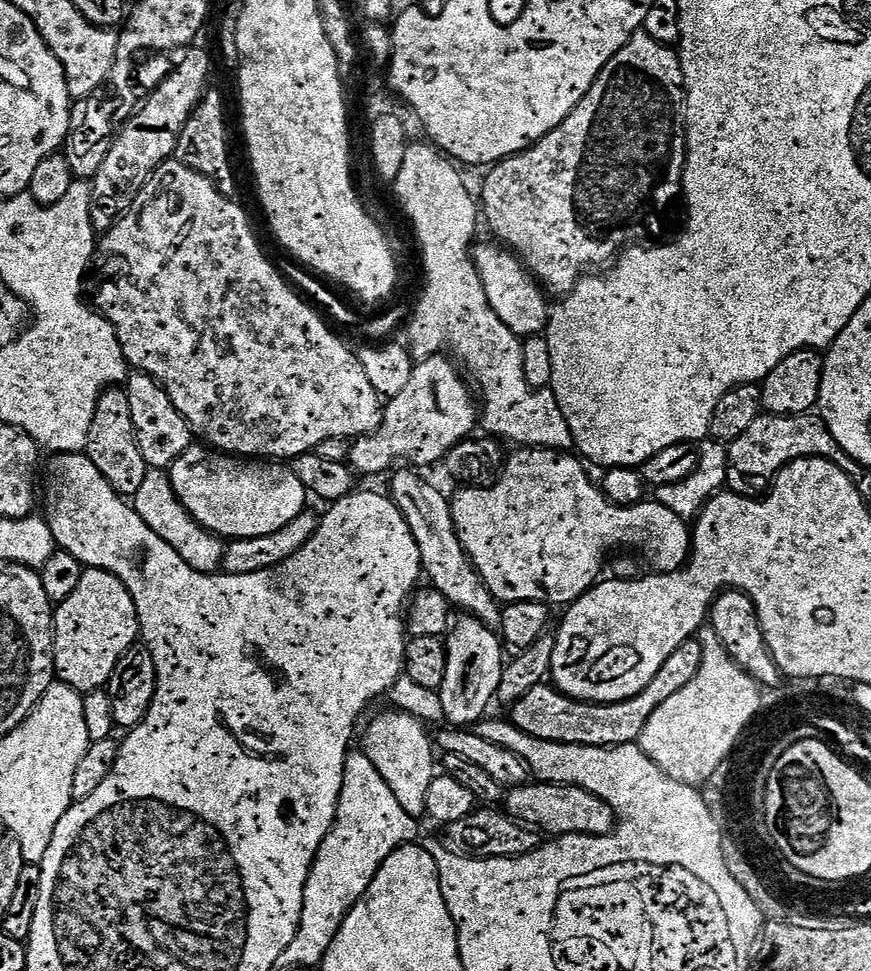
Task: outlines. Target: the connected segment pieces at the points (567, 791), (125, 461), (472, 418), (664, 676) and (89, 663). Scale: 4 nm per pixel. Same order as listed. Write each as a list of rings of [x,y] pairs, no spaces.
[[[529,782],[511,789],[506,796],[506,811],[515,820],[543,830],[549,837],[570,834],[610,835],[616,830],[616,814],[602,798],[578,785]]]
[[[113,386],[100,396],[94,410],[94,422],[90,422],[86,455],[94,466],[98,466],[98,470],[102,470],[102,478],[114,486],[119,496],[133,498],[145,491],[150,469],[142,458],[142,450],[138,450],[134,418],[130,415],[130,398],[123,387]]]
[[[447,355],[431,356],[429,360],[419,361],[413,367],[410,382],[406,382],[406,387],[387,401],[384,421],[378,426],[378,430],[371,436],[357,436],[351,441],[347,463],[360,478],[376,476],[379,472],[388,474],[397,466],[425,470],[424,468],[438,463],[439,460],[441,463],[452,447],[461,444],[475,433],[472,432],[475,428],[478,428],[478,400],[473,389],[466,383],[461,369]]]
[[[693,638],[678,646],[678,650],[666,658],[662,670],[654,674],[650,686],[646,686],[646,690],[634,698],[613,704],[591,704],[570,698],[551,683],[545,682],[522,694],[522,698],[511,705],[510,720],[518,730],[546,742],[584,747],[622,747],[624,744],[635,744],[641,739],[646,724],[653,718],[658,706],[669,701],[697,677],[705,652],[705,645],[698,641]]]
[[[85,568],[82,582],[78,582],[74,594],[70,594],[70,598],[54,608],[52,653],[59,683],[69,684],[75,692],[81,694],[101,691],[114,674],[114,666],[118,666],[122,657],[137,643],[139,636],[140,619],[136,617],[136,607],[134,598],[130,598],[130,590],[126,590],[120,579],[106,570]]]

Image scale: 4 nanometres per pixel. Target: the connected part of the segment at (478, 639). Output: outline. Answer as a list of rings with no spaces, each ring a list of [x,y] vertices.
[[[460,618],[451,625],[446,636],[448,665],[446,682],[440,688],[444,720],[457,729],[464,730],[476,726],[489,715],[488,707],[494,704],[496,692],[502,682],[506,663],[505,647],[493,629],[487,628],[480,620]]]

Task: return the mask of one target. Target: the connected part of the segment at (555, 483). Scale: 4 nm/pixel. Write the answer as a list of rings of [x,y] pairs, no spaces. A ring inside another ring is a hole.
[[[521,447],[519,450],[516,450],[516,453],[514,453],[513,456],[511,453],[511,455],[507,457],[506,463],[503,465],[502,471],[499,473],[499,476],[501,475],[500,481],[498,481],[497,484],[493,486],[493,488],[480,488],[481,486],[464,486],[459,489],[461,492],[458,493],[457,496],[453,495],[451,497],[452,513],[454,514],[454,526],[456,527],[456,533],[458,534],[458,538],[462,542],[462,546],[466,550],[466,554],[468,555],[468,557],[472,559],[472,565],[476,567],[476,569],[478,570],[478,574],[486,582],[486,586],[488,587],[488,589],[492,591],[493,596],[495,596],[497,600],[503,602],[505,605],[517,604],[518,602],[538,602],[539,604],[547,604],[549,606],[555,606],[555,604],[564,604],[563,606],[571,606],[579,596],[583,596],[584,593],[590,591],[590,589],[594,587],[597,581],[601,579],[600,571],[602,571],[603,568],[605,571],[606,561],[609,559],[609,557],[613,555],[613,553],[611,554],[611,552],[614,551],[615,548],[624,547],[624,550],[632,550],[628,548],[637,548],[638,551],[644,552],[645,557],[643,556],[643,559],[646,561],[646,564],[646,559],[648,559],[648,564],[650,567],[652,567],[649,569],[651,569],[651,571],[656,574],[662,572],[678,572],[681,568],[687,565],[688,557],[692,550],[692,533],[690,531],[689,525],[686,523],[685,520],[683,520],[683,518],[679,517],[678,514],[674,514],[673,510],[668,510],[666,506],[657,502],[645,502],[643,504],[635,504],[634,506],[630,506],[629,508],[623,508],[622,506],[618,506],[612,501],[611,498],[604,495],[604,489],[599,483],[597,483],[597,481],[595,484],[595,482],[592,481],[590,477],[588,477],[588,472],[586,469],[584,469],[584,467],[586,467],[585,461],[581,459],[579,455],[573,454],[571,451],[555,452],[552,448]]]

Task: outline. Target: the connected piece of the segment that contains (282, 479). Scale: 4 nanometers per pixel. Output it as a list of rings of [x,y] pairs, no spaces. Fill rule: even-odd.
[[[208,446],[188,448],[182,458],[172,463],[170,479],[174,494],[188,513],[205,530],[225,541],[274,534],[274,530],[290,526],[298,514],[305,512],[304,503],[310,500],[310,493],[291,467],[280,462],[229,456]]]

